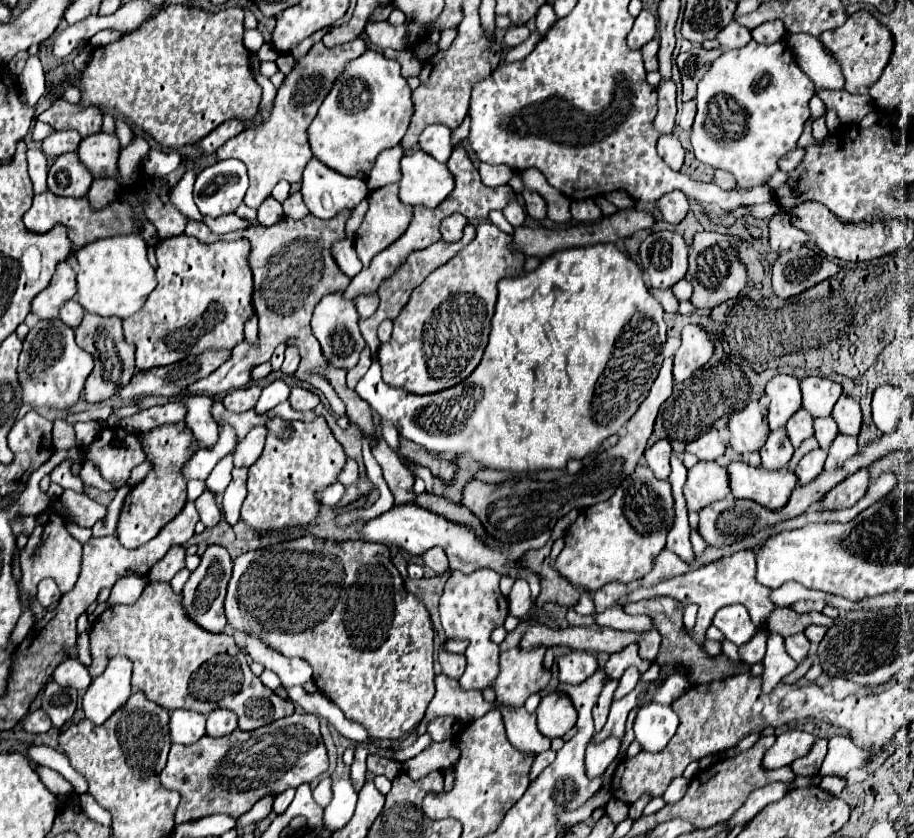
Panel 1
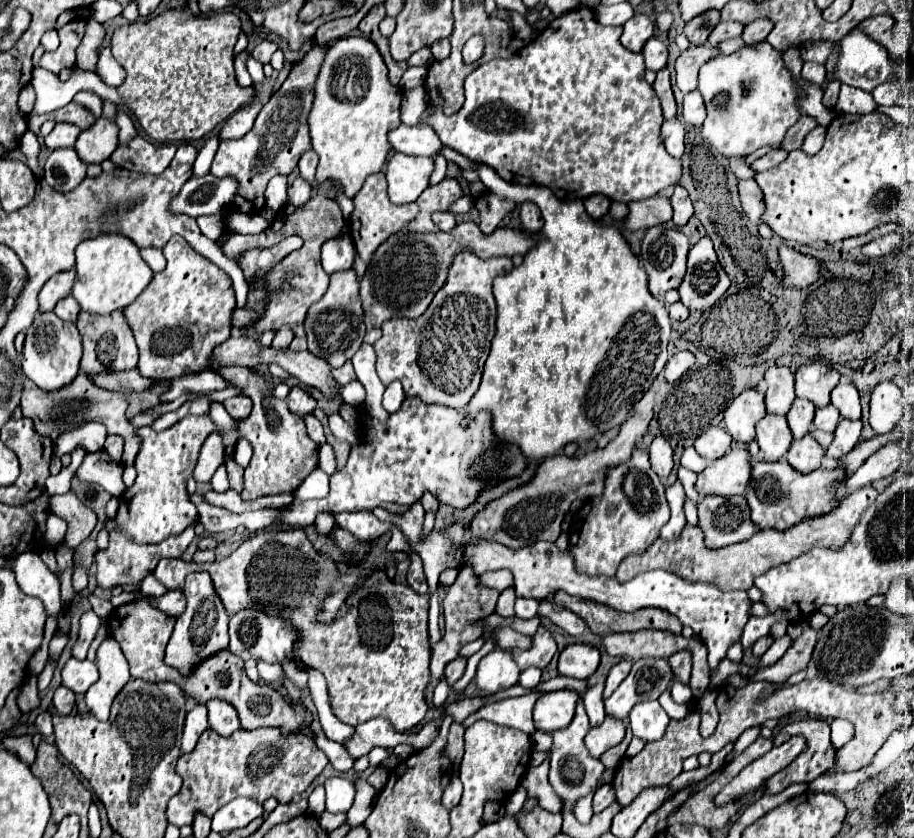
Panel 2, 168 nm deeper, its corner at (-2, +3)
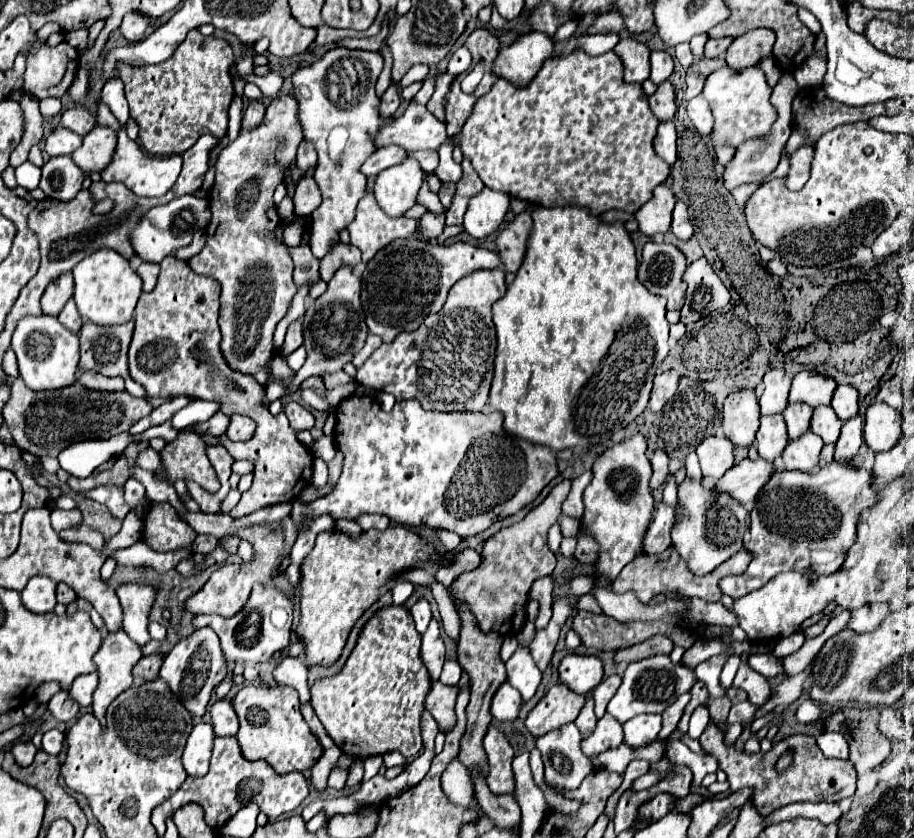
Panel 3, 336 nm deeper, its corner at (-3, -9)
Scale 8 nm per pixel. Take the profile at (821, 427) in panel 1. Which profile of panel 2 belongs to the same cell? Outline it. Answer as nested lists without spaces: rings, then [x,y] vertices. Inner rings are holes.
[[[828,405],[824,409],[816,409],[814,427],[816,429],[822,429],[822,431],[828,431],[828,433],[834,433],[834,429],[838,425],[838,419],[840,419],[840,413],[832,405]]]

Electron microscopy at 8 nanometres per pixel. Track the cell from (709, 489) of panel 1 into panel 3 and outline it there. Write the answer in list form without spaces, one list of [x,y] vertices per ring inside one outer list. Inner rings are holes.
[[[743,459],[741,463],[733,465],[719,481],[717,491],[725,491],[727,495],[733,495],[739,503],[753,503],[759,489],[771,479],[775,471],[773,463],[767,463],[765,459]]]

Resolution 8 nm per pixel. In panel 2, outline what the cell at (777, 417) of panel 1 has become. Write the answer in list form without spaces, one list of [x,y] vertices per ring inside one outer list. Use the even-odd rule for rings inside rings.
[[[772,367],[766,371],[766,411],[770,415],[786,415],[796,399],[794,373],[788,367]]]

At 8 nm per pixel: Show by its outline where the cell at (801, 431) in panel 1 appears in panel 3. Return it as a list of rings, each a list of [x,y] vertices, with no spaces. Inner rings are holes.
[[[789,403],[783,411],[785,423],[787,423],[787,435],[789,439],[797,439],[797,435],[801,435],[801,431],[809,429],[809,421],[811,421],[811,407],[805,403]]]

